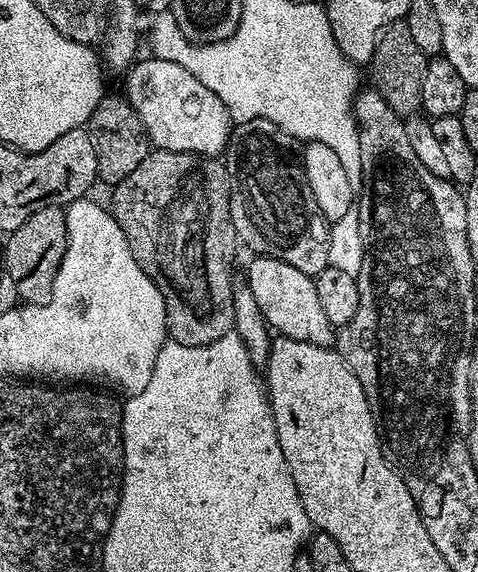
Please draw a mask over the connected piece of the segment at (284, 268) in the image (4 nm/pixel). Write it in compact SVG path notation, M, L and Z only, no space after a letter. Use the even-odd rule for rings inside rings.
M263 256L253 257L248 266L246 285L254 292L254 301L262 312L265 322L277 335L302 340L319 346L332 346L334 328L330 320L326 320L326 312L318 301L318 288L313 275L298 272L298 268L290 268L277 258Z

